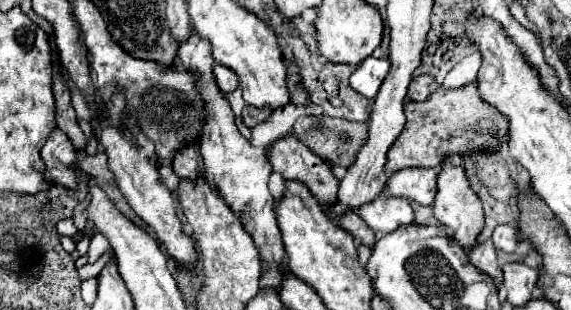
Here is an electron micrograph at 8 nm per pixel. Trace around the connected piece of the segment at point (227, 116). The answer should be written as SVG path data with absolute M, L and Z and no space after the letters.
M195 32L191 34L189 42L185 42L179 48L179 60L189 70L199 72L199 92L203 100L207 102L209 116L205 118L203 136L201 136L201 156L205 160L205 174L207 180L219 190L223 200L231 206L233 212L241 214L241 220L249 234L253 236L253 242L259 250L259 260L265 270L283 270L285 268L285 248L283 248L283 236L275 220L275 200L267 188L267 180L271 174L271 162L267 158L265 148L251 146L241 132L235 126L235 118L231 112L229 102L219 94L219 88L213 80L213 58L211 58L211 46L209 42L203 42Z

